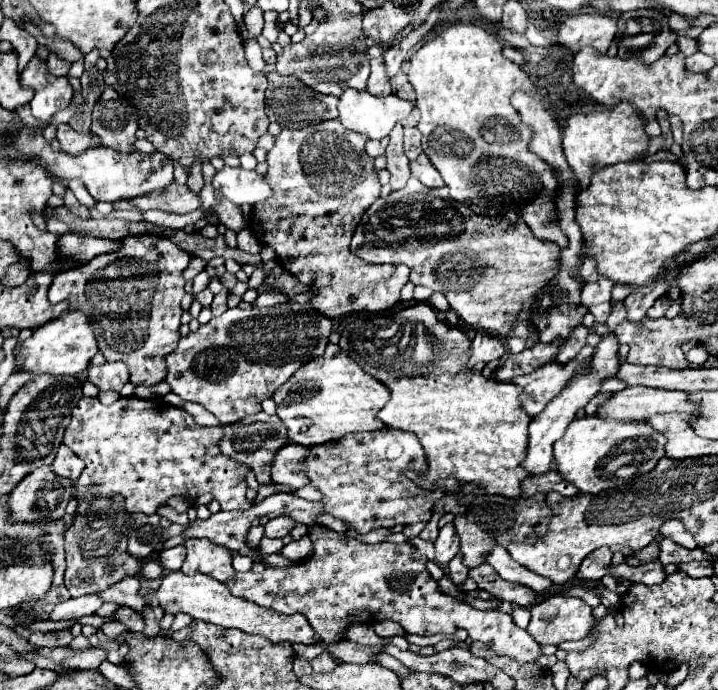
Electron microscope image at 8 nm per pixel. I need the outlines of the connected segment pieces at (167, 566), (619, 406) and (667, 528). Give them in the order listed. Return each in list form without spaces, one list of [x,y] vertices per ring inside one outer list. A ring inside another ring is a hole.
[[[174,546],[174,548],[164,548],[160,552],[160,564],[164,570],[180,570],[180,566],[184,564],[184,546]]]
[[[628,386],[614,394],[608,402],[598,406],[598,416],[646,420],[662,412],[696,412],[696,404],[688,400],[686,392],[656,390],[646,386]]]
[[[668,520],[668,524],[662,524],[660,536],[664,536],[664,538],[668,538],[668,540],[672,540],[672,542],[688,548],[688,550],[694,550],[696,548],[696,542],[692,540],[692,534],[690,532],[684,532],[682,524],[676,522],[676,520]]]

